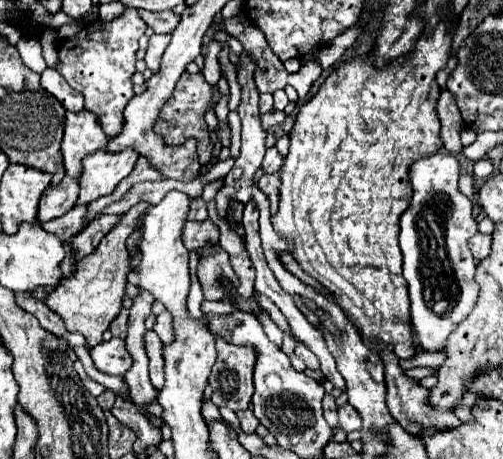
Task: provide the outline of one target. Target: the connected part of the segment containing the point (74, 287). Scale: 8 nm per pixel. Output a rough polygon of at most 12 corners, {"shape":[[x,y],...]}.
{"shape":[[136,203],[46,299],[86,345],[122,309],[126,239],[152,205]]}

